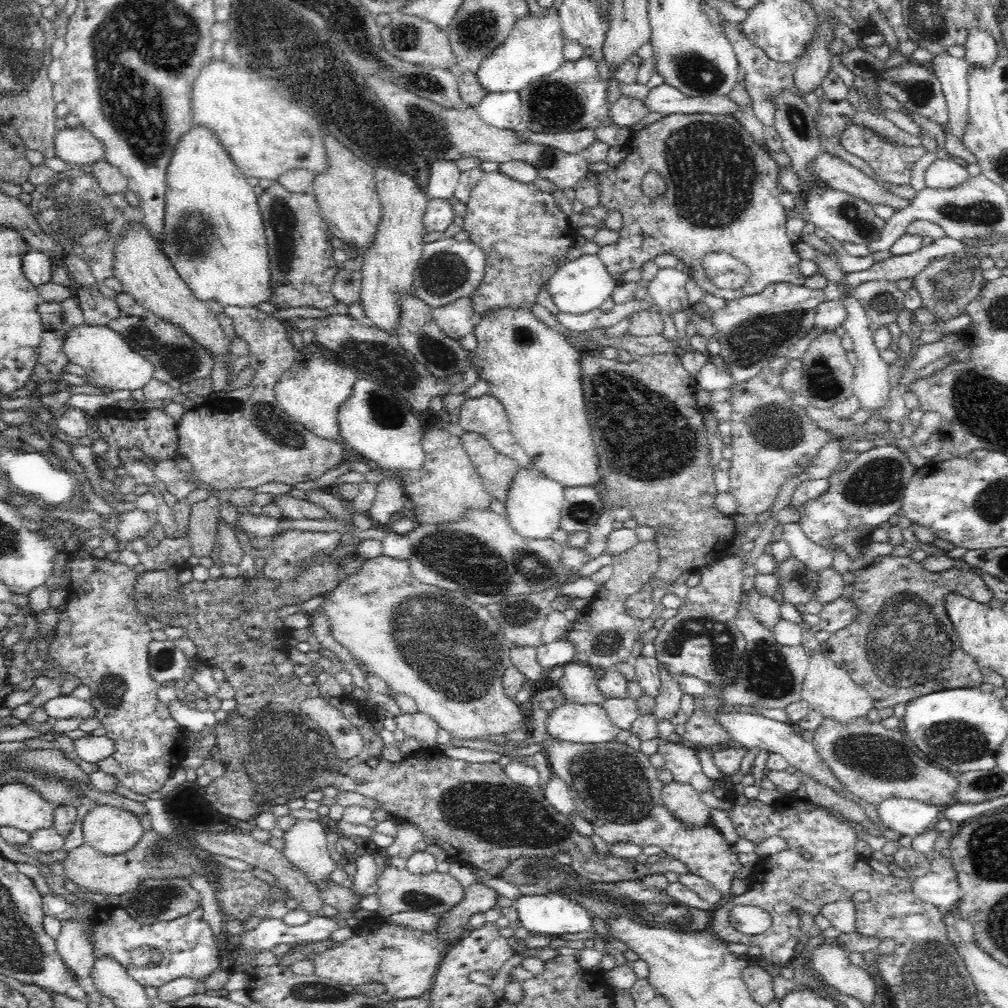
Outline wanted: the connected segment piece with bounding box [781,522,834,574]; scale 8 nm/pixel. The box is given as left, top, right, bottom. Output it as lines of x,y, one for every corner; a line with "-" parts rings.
787,523
781,528
782,538
791,548
791,554
799,558
808,568
819,574
832,565
834,553
808,539
800,523

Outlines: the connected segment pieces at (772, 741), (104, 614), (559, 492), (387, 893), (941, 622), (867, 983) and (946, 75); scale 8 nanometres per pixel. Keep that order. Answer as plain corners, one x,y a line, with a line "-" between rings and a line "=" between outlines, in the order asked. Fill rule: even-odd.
718,712
718,714
711,714
710,718
718,721
732,737
732,744
746,748
748,750
753,748
760,748
770,753
779,753
788,765
797,769
802,775
811,776
815,778
816,782
830,787
832,790
841,790
840,781
833,778
833,774
829,771
829,767
825,761
818,755
814,749
813,743
805,740
799,733
797,727
791,722
783,723
778,720
773,720
763,715
756,715
751,713
735,712
=
82,550
68,563
72,584
70,592
64,592
62,599
66,610
59,614
60,621
55,630
54,642
48,653
64,672
81,679
81,685
88,686
92,692
92,707
95,717
101,722
104,734
114,741
116,752
98,762
98,771
114,775
119,784
130,788
136,794
150,794
159,791
181,766
188,749
185,747
184,727
171,715
169,706
158,700
157,691
161,686
152,678
149,664
149,645
152,630
148,626
150,617
137,610
133,599
137,572
122,563
105,558
84,556
=
520,468
512,478
508,488
508,500
505,500
505,516
512,528
522,537
534,540
546,540
560,530
561,508
565,494
559,482
545,477
536,468
=
388,863
382,872
377,874
375,883
378,885
376,896
380,899
378,913
387,917
398,912
424,911
433,915
442,915
464,902
465,888
450,873
431,872
427,875
414,875
407,867
403,870
=
890,553
877,557
855,571
852,596
858,611
856,620
846,629
832,634
826,642
822,642
821,652
828,660
846,670
852,681
868,692
877,710
896,706
900,702
906,704
917,697
936,693
944,688
976,688
982,684
981,668
976,660
961,648
960,639
944,607
944,595
952,591
977,603
988,603
993,598
984,579
968,569
949,568
937,573
926,570
910,555
894,556
=
834,943
818,945
811,952
811,964
813,968
823,976
823,980
832,987
839,990
840,993
853,996
861,1000
864,1006
868,1007
876,998
876,985
871,976
858,965
850,961
848,955
851,952
=
944,51
934,55
929,66
940,79
943,95
947,100
950,133
962,142
966,132
969,101
967,83
969,64
965,58
953,57
948,51

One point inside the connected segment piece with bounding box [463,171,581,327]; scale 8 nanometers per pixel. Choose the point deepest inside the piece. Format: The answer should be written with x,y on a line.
523,233

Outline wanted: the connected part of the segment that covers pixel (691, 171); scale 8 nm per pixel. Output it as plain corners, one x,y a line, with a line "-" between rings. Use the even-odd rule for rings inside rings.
732,113
711,115
671,114
634,133
623,146
626,152
624,162
610,166
609,170
598,173
600,178
600,205
622,214
622,228
618,240
611,245
600,247
597,255
607,267
613,280
622,284
622,274
631,269
640,270
643,264
653,261
658,254
674,254
679,258
681,269
688,278
696,280
696,285
704,292
719,296
727,301
760,294
772,284
794,284
804,286
804,275
800,272
800,257
794,251
794,244
786,234
787,214
779,200
780,167
775,163
774,153
760,146
740,121
-
654,171
666,181
666,194
658,200
644,195
644,176
-
723,250
742,260
751,271
750,279
740,290
717,288
708,279
702,267
703,256
710,251

